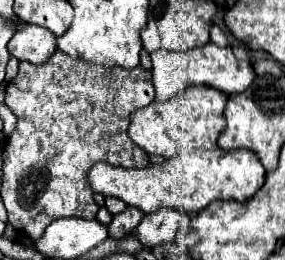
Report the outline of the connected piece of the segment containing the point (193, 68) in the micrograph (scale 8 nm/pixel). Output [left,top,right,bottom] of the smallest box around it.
[152,42,256,100]

